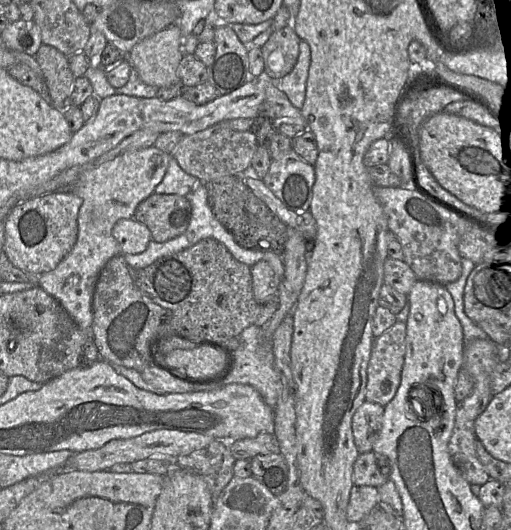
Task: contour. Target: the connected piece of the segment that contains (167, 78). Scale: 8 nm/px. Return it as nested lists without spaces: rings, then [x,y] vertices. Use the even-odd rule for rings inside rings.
[[[172,25],[138,42],[127,59],[147,85],[168,88],[181,84],[178,66],[185,54],[180,29]]]

